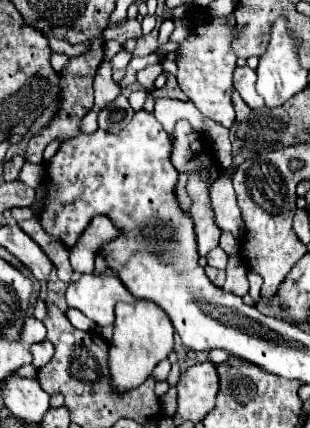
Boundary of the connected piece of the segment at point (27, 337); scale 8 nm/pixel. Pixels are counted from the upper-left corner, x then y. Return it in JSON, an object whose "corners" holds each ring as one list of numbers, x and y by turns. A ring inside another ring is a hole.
{"corners":[[28,316,22,328,22,342,26,344,36,344,36,342,44,342,46,340,46,326,36,320,34,316]]}

